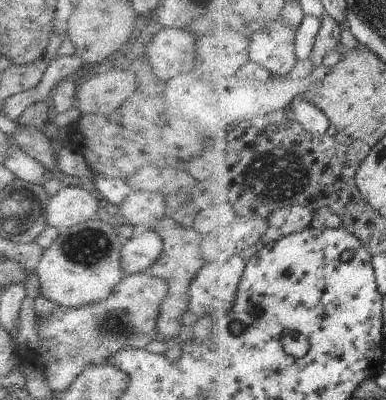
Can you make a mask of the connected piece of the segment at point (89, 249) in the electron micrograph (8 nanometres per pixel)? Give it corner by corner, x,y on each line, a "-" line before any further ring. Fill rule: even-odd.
97,218
64,229
36,267
41,295
68,308
104,302
125,277
120,260
123,246
117,227

